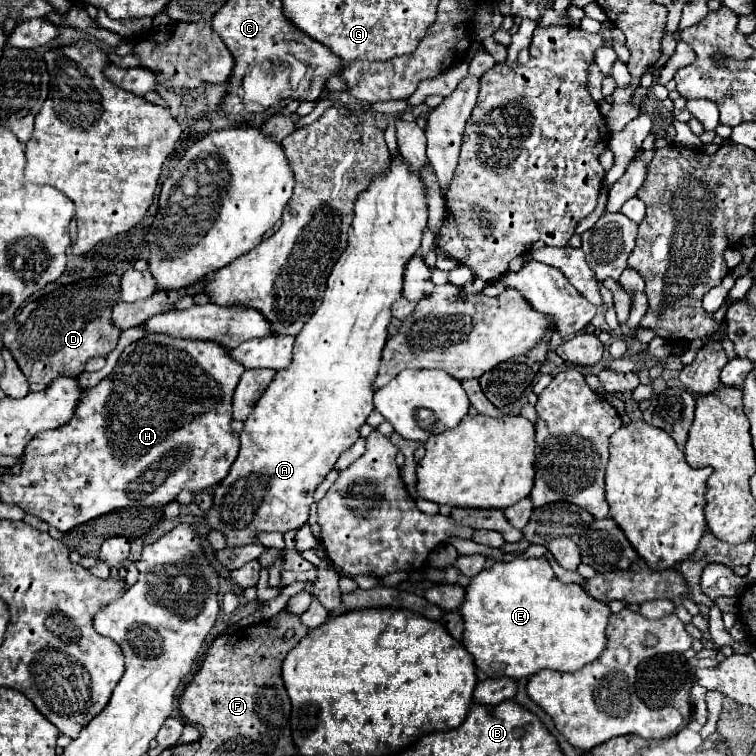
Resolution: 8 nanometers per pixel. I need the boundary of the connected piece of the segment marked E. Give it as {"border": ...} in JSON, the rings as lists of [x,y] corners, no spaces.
{"border":[[[545,557],[539,559],[513,559],[509,563],[493,563],[479,575],[471,577],[465,587],[465,599],[459,607],[463,619],[463,645],[473,655],[477,669],[489,679],[525,679],[541,669],[573,673],[583,665],[595,661],[605,649],[605,627],[611,615],[607,603],[589,599],[575,583],[561,583]]]}

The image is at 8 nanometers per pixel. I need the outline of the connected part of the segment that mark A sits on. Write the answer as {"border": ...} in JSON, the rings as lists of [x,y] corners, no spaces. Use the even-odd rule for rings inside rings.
{"border":[[[401,155],[397,159],[391,159],[391,169],[387,175],[375,179],[369,189],[365,189],[357,203],[355,203],[355,219],[351,223],[349,229],[349,245],[347,251],[341,255],[341,259],[335,263],[333,273],[327,281],[327,289],[325,289],[325,299],[321,303],[321,307],[317,309],[317,313],[305,323],[305,327],[301,329],[301,333],[295,337],[295,345],[293,345],[293,359],[291,365],[285,367],[283,371],[277,371],[275,379],[269,383],[269,387],[265,389],[265,393],[261,395],[261,399],[257,401],[257,405],[253,407],[253,411],[249,413],[245,427],[241,431],[241,451],[239,457],[235,459],[229,475],[211,491],[213,495],[213,507],[205,513],[205,523],[213,529],[225,535],[227,547],[243,547],[249,543],[259,543],[257,535],[261,531],[279,531],[279,533],[287,533],[291,529],[297,529],[301,525],[307,523],[309,519],[309,507],[313,503],[313,493],[319,487],[319,483],[325,479],[325,475],[333,469],[335,461],[339,459],[339,455],[343,451],[347,451],[357,439],[359,439],[359,427],[365,423],[365,419],[369,417],[369,413],[375,409],[373,407],[373,387],[371,381],[377,375],[377,367],[381,363],[381,351],[387,339],[387,325],[391,323],[391,305],[395,303],[395,299],[403,297],[401,295],[401,273],[405,271],[405,263],[419,251],[421,245],[421,237],[423,237],[423,229],[427,225],[427,203],[425,203],[425,193],[423,193],[423,183],[419,179],[419,171],[411,173],[405,165],[405,161],[401,159]]]}

